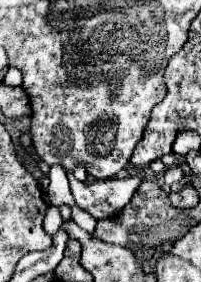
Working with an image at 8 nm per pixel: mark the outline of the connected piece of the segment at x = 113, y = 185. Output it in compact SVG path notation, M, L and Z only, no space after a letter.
M71 176L69 182L77 204L89 210L97 220L115 216L123 206L129 204L131 196L141 184L141 180L135 176L123 180L97 180L91 184L83 184Z

